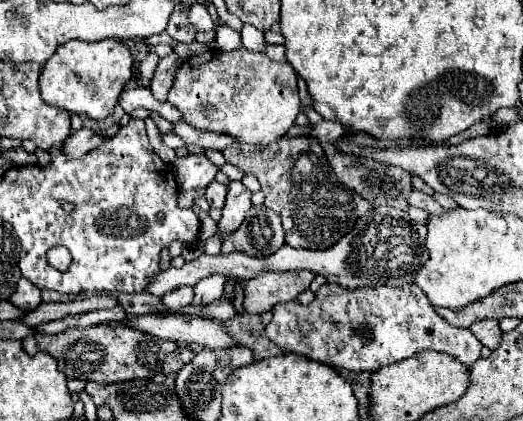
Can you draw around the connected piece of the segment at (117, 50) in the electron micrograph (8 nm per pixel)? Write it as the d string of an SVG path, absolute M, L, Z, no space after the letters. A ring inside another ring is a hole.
M70 40L62 44L54 56L42 66L40 94L50 106L64 108L74 114L82 114L94 120L104 120L114 112L120 94L134 74L134 58L128 46L120 40L84 42Z

